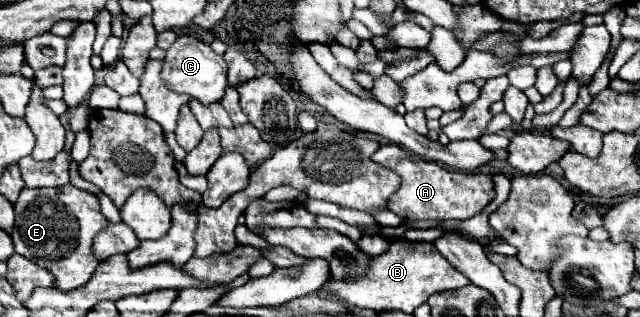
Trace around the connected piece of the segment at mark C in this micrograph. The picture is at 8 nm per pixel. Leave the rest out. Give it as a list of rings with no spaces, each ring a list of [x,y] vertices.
[[[182,35],[166,51],[160,77],[164,79],[164,85],[168,89],[178,91],[178,93],[186,93],[186,95],[198,99],[200,103],[210,105],[210,103],[216,103],[224,97],[224,89],[228,85],[226,83],[226,71],[228,71],[226,61],[220,55],[216,55],[210,49],[210,45],[198,41],[190,35]]]

